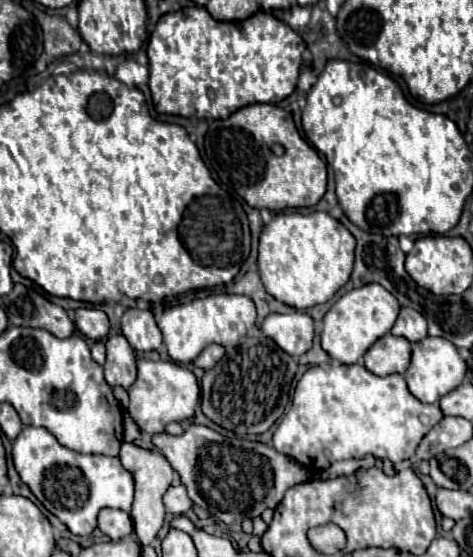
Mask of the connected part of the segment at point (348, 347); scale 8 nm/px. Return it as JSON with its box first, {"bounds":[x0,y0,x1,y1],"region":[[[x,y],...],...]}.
{"bounds":[321,284,401,364],"region":[[[365,284],[361,288],[353,288],[351,292],[343,294],[323,318],[321,332],[323,350],[343,364],[359,362],[361,356],[371,348],[371,344],[393,328],[399,316],[399,308],[401,306],[397,298],[385,288],[381,288],[381,284]]]}

